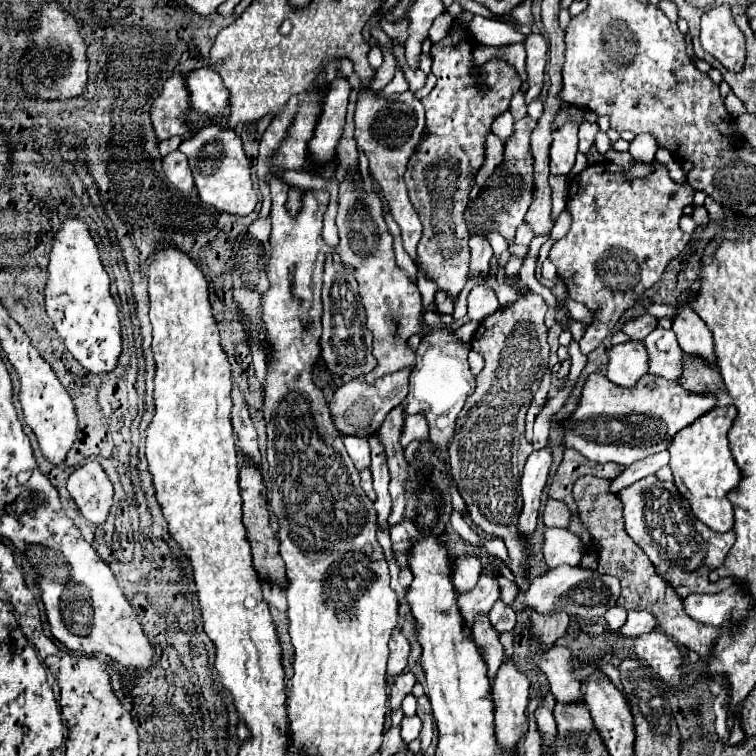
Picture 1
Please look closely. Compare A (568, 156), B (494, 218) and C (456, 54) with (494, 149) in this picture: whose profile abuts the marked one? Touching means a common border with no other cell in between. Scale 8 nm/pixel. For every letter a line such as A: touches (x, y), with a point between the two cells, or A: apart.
A: apart
B: touches (496, 165)
C: touches (484, 153)

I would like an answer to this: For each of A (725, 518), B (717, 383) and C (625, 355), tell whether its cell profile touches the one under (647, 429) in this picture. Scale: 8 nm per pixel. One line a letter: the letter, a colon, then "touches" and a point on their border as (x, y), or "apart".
A: touches (688, 425)
B: touches (692, 391)
C: touches (623, 386)

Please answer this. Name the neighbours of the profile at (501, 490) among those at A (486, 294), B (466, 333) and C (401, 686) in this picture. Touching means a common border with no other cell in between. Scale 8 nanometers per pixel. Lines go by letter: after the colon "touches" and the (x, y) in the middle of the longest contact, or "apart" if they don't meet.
A: touches (491, 314)
B: touches (473, 334)
C: apart

